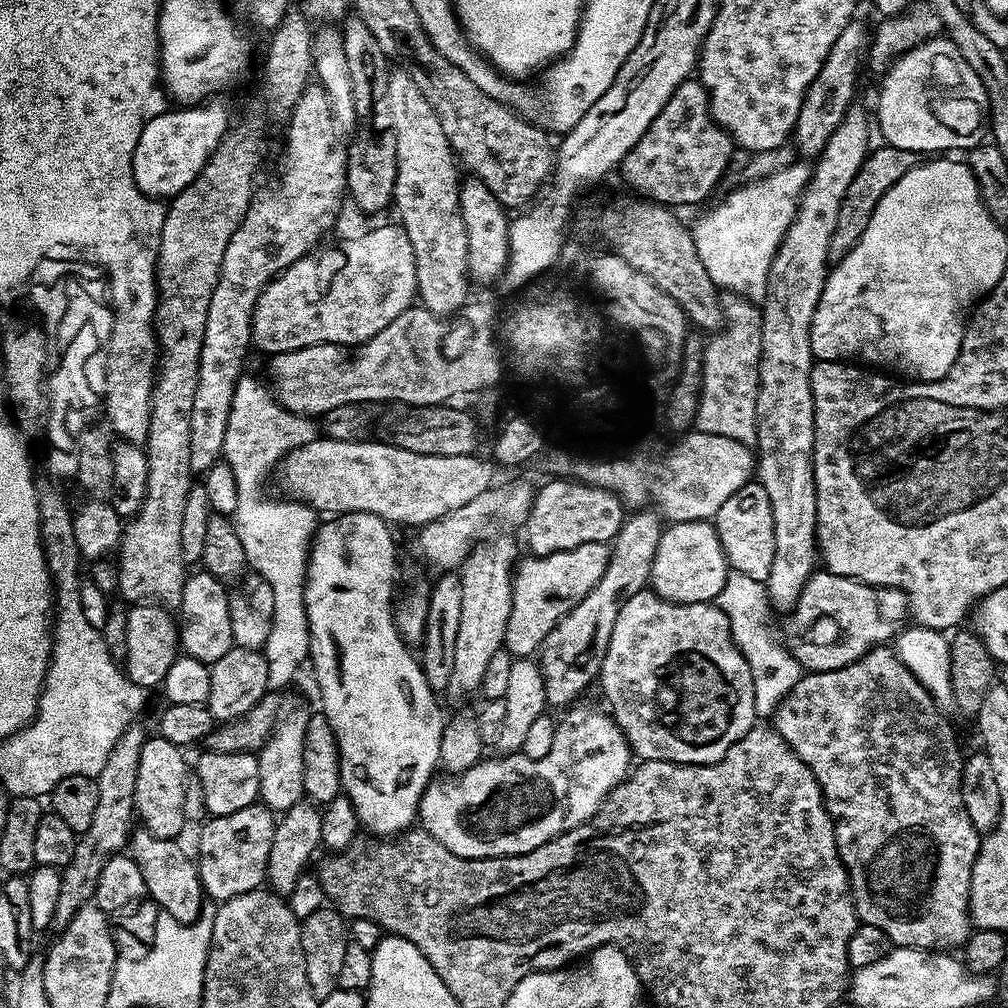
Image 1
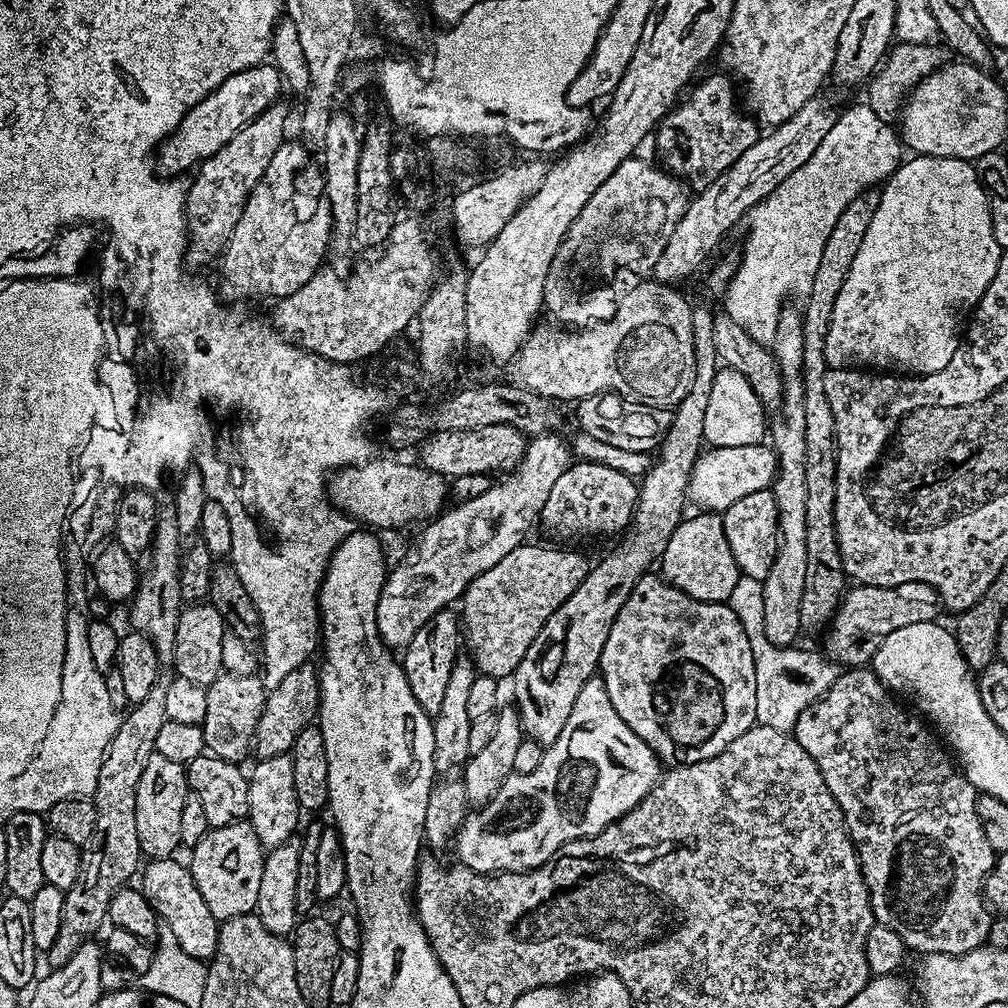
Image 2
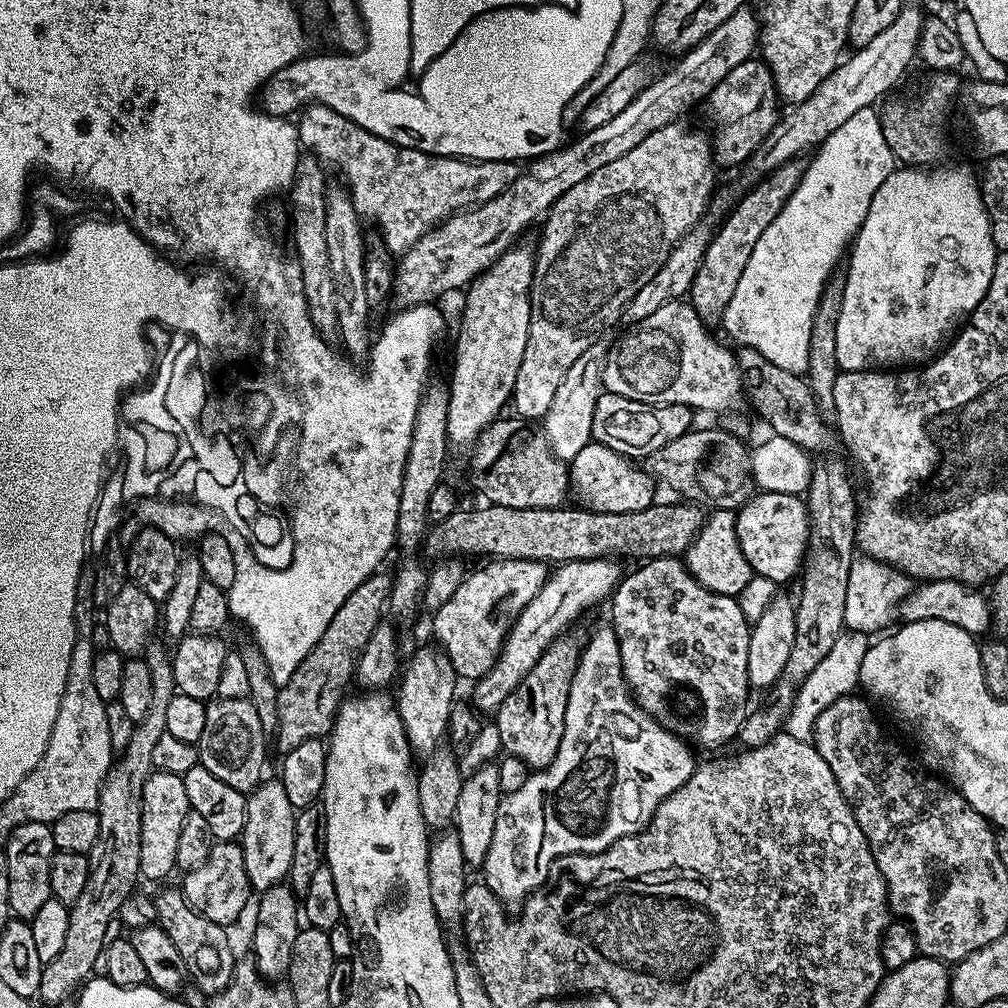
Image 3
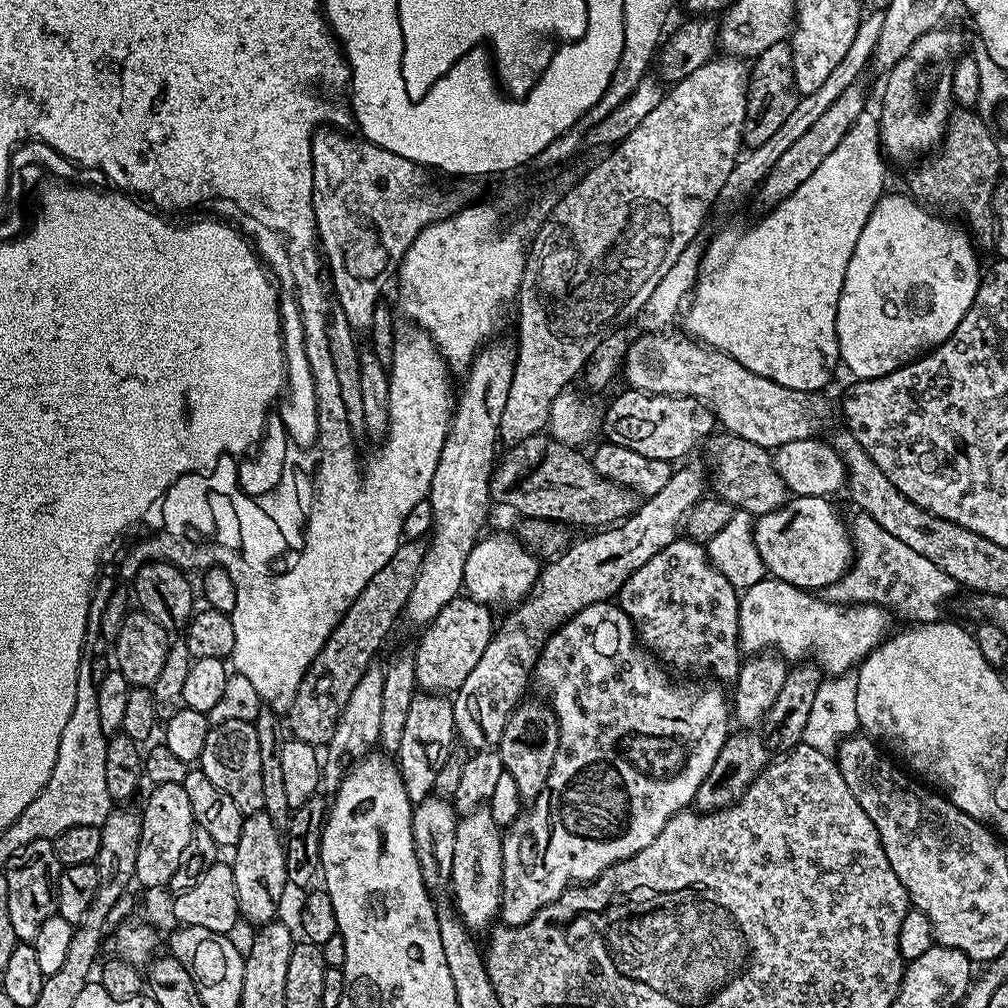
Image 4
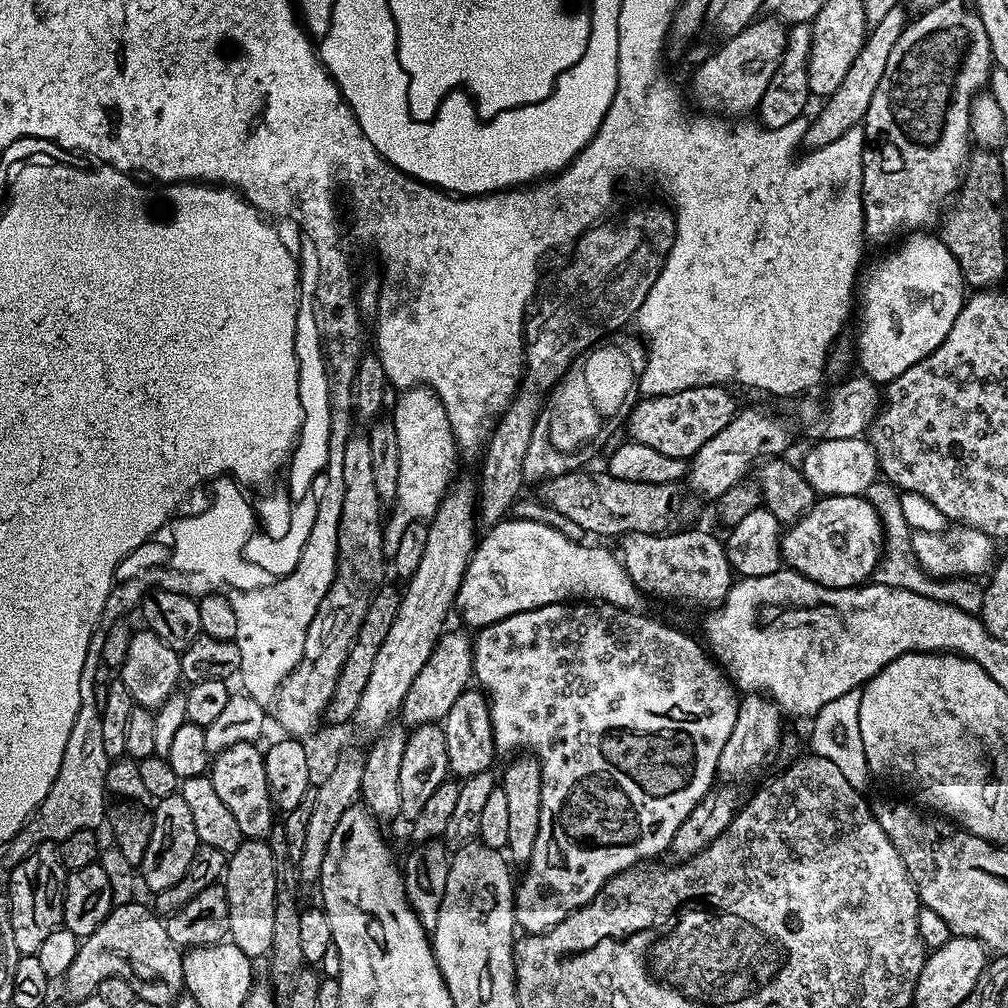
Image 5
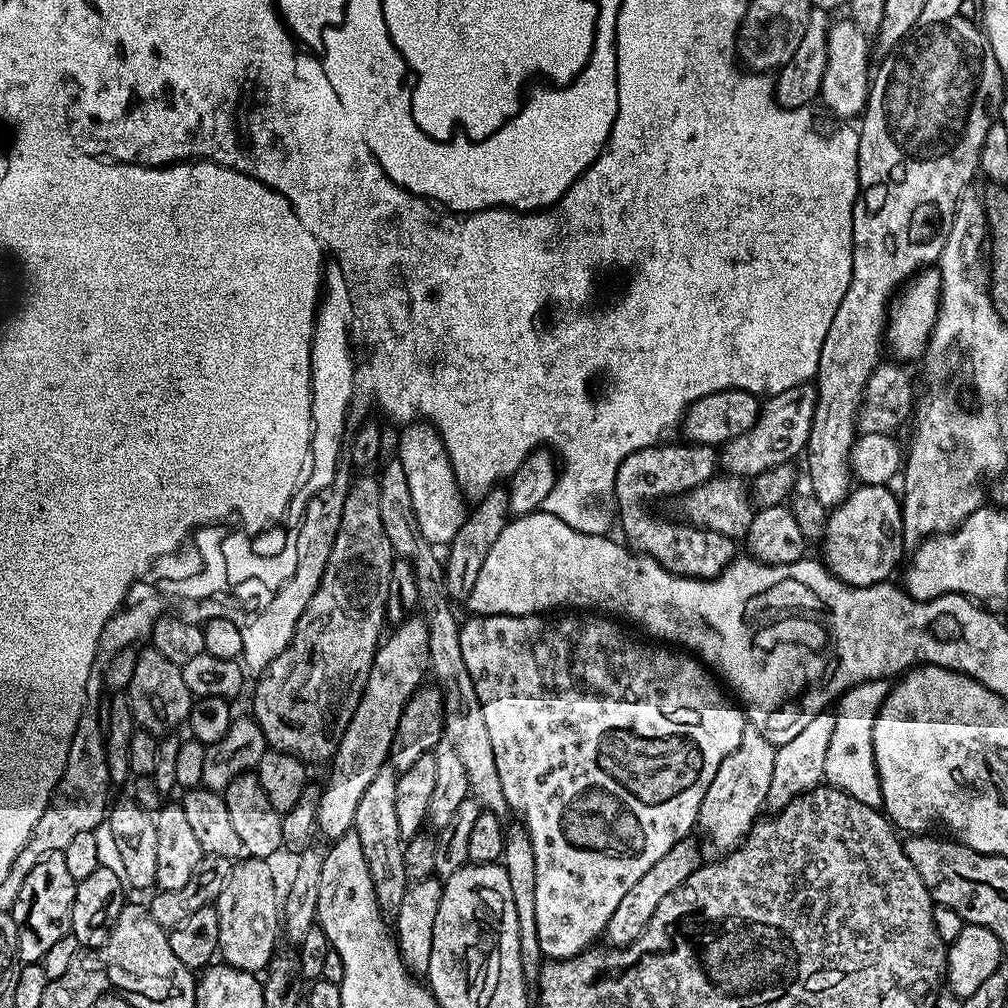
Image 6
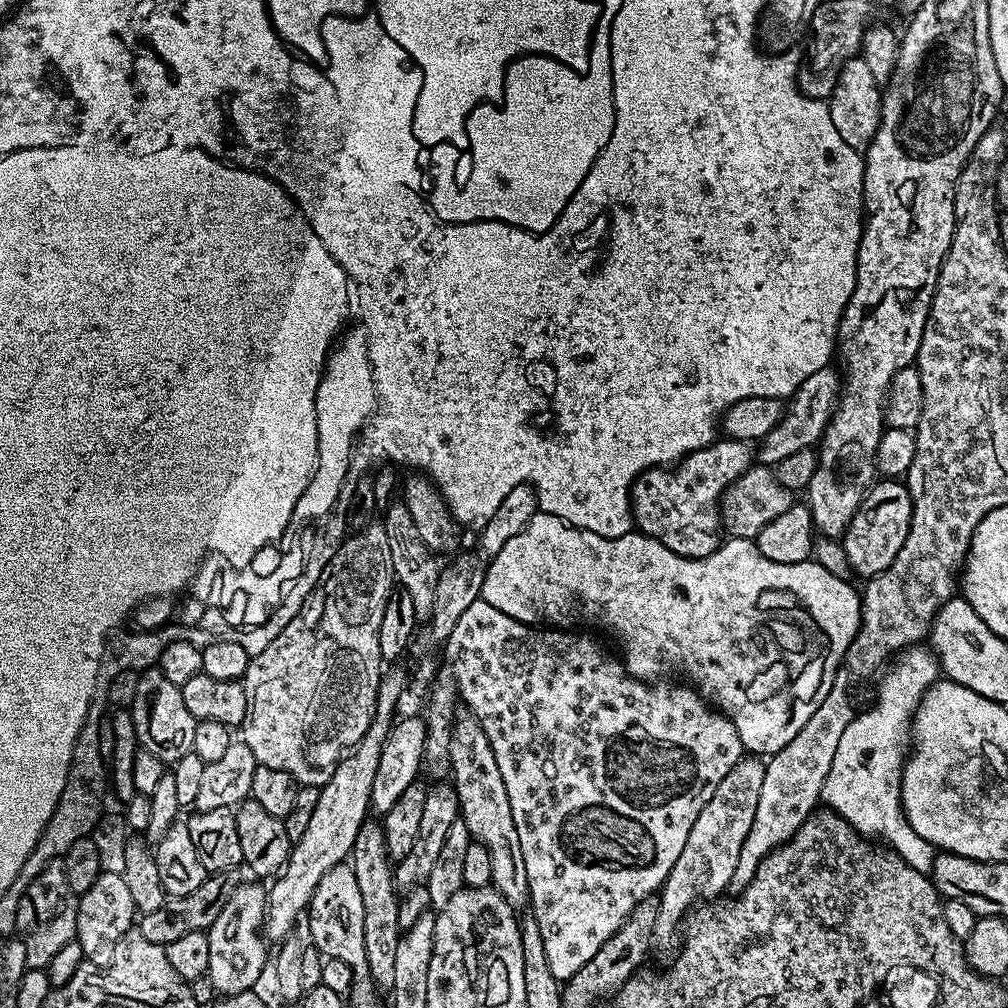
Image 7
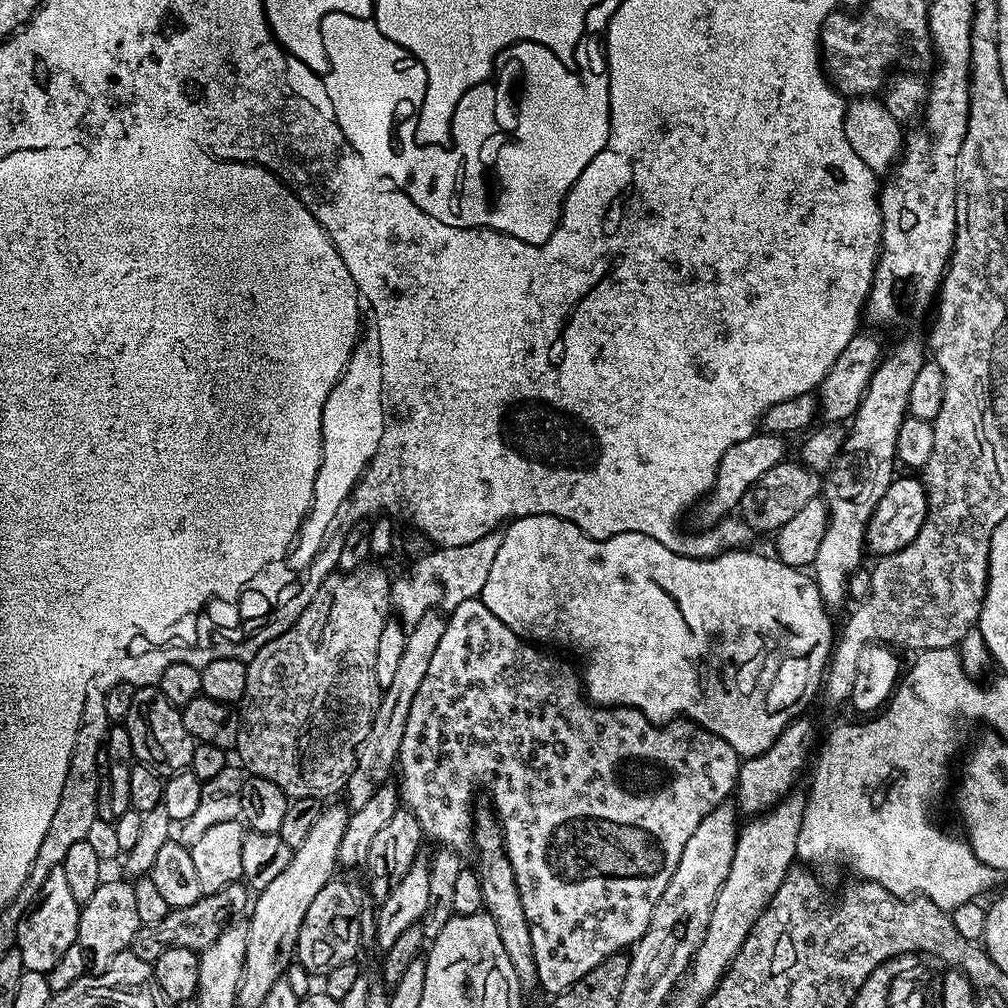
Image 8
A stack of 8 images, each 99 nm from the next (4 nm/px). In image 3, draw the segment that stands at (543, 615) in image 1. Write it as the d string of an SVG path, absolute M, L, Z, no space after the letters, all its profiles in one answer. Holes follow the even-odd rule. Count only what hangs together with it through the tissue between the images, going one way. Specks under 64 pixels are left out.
M493 559L485 568L480 568L477 572L472 572L461 579L458 590L442 602L442 606L435 609L432 620L432 632L436 635L435 643L444 649L454 666L457 677L461 681L469 680L475 682L481 680L484 675L494 666L494 662L500 659L500 647L508 637L508 632L512 629L512 623L516 621L516 615L523 610L542 590L542 586L547 582L550 575L550 568L543 560L501 560Z

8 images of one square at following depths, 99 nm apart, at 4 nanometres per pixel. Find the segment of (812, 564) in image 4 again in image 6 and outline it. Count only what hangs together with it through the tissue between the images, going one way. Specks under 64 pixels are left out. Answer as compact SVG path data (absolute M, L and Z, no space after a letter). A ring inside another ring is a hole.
M860 484L828 513L824 527L822 563L833 576L855 588L883 584L906 551L901 501L886 484Z

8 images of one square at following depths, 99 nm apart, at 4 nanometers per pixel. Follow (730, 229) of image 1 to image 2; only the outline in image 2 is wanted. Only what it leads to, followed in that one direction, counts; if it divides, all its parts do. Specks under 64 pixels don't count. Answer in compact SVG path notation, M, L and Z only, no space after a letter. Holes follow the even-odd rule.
M860 102L853 108L841 111L836 117L834 126L830 126L830 134L822 138L818 150L810 154L806 166L794 170L786 182L782 182L764 200L752 207L750 221L752 220L752 233L748 241L742 244L742 259L734 278L728 283L728 291L722 297L723 311L738 326L750 334L750 338L759 344L771 345L774 334L778 330L778 314L785 307L791 292L807 294L812 285L814 274L818 270L818 262L822 258L822 246L826 246L826 238L830 238L830 230L834 230L834 222L838 222L838 214L850 206L858 194L868 188L875 188L900 167L902 163L902 140L897 129L892 124L882 122L874 110L866 102Z

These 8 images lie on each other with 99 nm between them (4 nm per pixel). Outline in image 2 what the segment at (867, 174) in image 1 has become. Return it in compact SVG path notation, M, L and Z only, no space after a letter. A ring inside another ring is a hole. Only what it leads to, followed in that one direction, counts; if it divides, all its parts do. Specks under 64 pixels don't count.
M868 188L838 214L826 246L822 246L822 258L812 279L808 300L802 304L802 356L804 362L804 397L802 410L806 413L806 586L802 590L800 611L801 633L816 632L825 627L826 621L836 611L846 591L846 577L842 566L842 554L838 550L838 534L834 522L834 494L836 493L836 419L826 396L826 378L830 365L826 360L826 334L830 334L830 318L834 314L834 302L854 258L862 247L862 238L870 230L870 218L878 210L881 189Z

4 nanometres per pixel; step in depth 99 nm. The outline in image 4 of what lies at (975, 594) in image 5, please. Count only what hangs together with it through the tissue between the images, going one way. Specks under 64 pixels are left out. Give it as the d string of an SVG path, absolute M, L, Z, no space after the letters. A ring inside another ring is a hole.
M857 511L853 520L850 520L850 531L853 541L853 562L845 575L838 582L821 591L821 599L832 604L874 604L889 610L902 606L900 612L904 616L914 618L917 623L937 623L941 619L942 606L950 599L960 585L944 570L927 561L922 554L917 554L910 546L895 538L888 530L883 530L878 522L874 521L865 512Z

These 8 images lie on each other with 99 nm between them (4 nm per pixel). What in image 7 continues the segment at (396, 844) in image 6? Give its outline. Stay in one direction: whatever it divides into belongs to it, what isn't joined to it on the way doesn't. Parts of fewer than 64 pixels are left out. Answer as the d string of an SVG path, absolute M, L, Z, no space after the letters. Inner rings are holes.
M369 818L358 830L352 847L350 863L354 878L358 878L358 891L362 894L362 942L366 946L366 962L377 989L391 993L394 986L394 961L402 931L398 924L401 897L396 887L393 861L388 858L383 827Z

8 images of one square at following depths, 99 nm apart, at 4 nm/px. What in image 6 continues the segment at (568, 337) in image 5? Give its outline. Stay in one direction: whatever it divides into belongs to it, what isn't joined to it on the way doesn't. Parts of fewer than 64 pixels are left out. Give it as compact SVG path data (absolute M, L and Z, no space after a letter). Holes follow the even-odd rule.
M504 486L491 488L469 511L468 517L462 522L462 530L458 530L458 534L454 534L451 544L446 548L448 560L446 556L444 591L453 601L467 601L468 595L474 590L474 582L478 582L482 562L486 562L486 554L490 554L490 546L494 546L494 542L498 542L498 534L502 534L509 519L508 489Z

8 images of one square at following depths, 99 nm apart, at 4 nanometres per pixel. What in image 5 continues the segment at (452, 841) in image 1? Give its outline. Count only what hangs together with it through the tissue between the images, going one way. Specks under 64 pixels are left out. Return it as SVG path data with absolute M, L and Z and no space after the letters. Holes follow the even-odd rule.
M565 602L563 604L547 604L541 608L534 610L526 610L519 612L513 616L507 616L505 620L499 620L493 624L486 625L485 628L479 629L475 633L472 640L472 671L474 673L475 683L482 689L488 698L488 709L492 718L492 730L496 737L497 745L504 744L529 744L531 751L535 753L540 762L540 773L542 774L542 818L538 826L538 842L534 842L534 854L529 858L526 867L523 869L524 877L519 877L518 883L514 888L514 903L516 906L516 922L517 925L525 933L535 934L537 932L545 932L554 926L558 926L558 922L562 922L571 912L575 912L577 908L586 906L595 896L600 893L605 884L619 872L626 872L629 868L635 868L643 865L651 856L656 856L660 851L667 849L672 843L674 834L678 830L678 826L682 826L682 822L690 814L690 810L694 810L694 806L698 806L698 802L708 793L708 789L713 787L714 781L717 779L718 758L722 754L722 746L726 746L726 738L730 738L730 730L734 730L734 718L738 718L738 706L740 705L740 696L735 683L726 675L723 668L716 663L715 659L710 658L706 651L705 645L699 639L695 640L692 636L687 636L684 632L679 632L676 628L671 628L668 624L663 624L660 620L655 620L652 616L643 616L637 610L629 610L627 608L616 608L613 604L605 604L603 602Z

